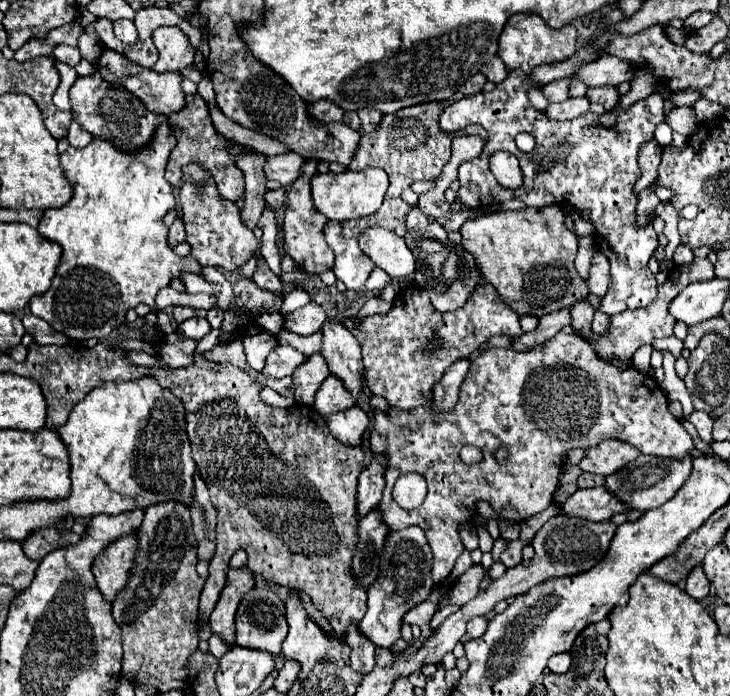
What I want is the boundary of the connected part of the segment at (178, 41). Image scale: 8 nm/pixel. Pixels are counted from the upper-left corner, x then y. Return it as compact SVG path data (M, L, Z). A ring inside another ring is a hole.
M160 26L152 34L152 40L160 52L160 58L154 64L156 72L178 72L194 62L196 50L192 48L188 36L180 28Z

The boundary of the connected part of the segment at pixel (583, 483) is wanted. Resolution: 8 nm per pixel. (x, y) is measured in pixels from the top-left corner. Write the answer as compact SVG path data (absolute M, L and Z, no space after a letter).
M582 472L576 480L578 488L594 488L594 486L604 486L604 478L598 476L598 474L586 474Z

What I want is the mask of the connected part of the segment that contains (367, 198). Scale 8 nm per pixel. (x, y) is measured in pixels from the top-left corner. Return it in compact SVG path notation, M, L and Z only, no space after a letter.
M366 168L362 172L346 170L340 174L326 172L326 174L316 174L312 178L312 198L316 208L328 220L338 220L338 222L374 214L382 206L386 190L388 190L388 174L384 174L380 168Z

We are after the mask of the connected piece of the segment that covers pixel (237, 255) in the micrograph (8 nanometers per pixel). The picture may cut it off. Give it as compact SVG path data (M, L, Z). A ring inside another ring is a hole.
M198 164L184 168L184 188L180 190L182 220L186 226L186 242L192 246L192 256L202 266L218 266L226 272L238 272L258 250L258 240L252 230L240 220L240 210L234 202L222 200L216 192L212 176ZM204 182L202 188L198 184Z

